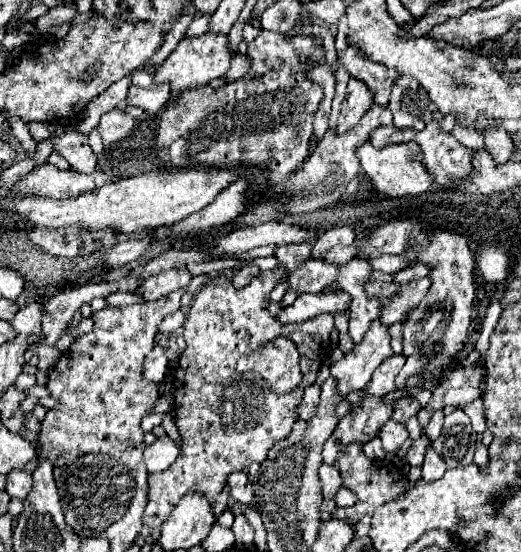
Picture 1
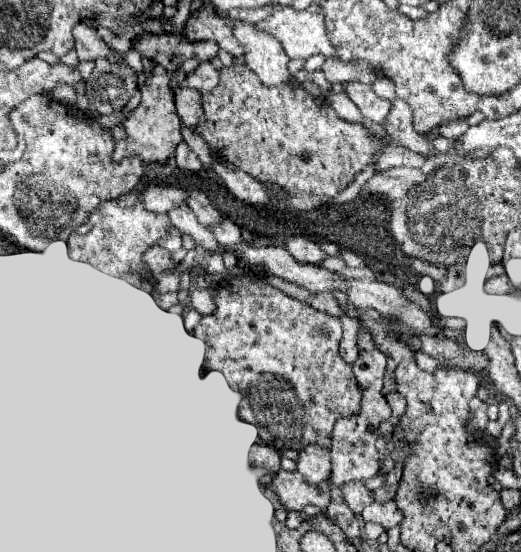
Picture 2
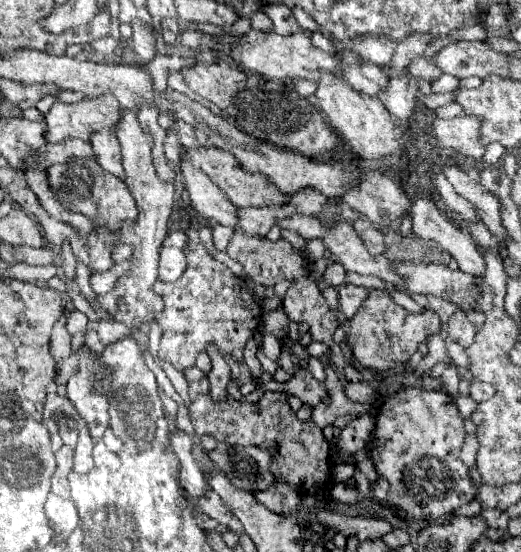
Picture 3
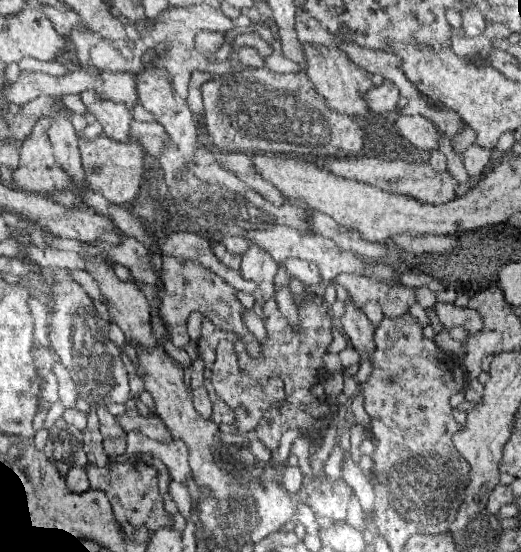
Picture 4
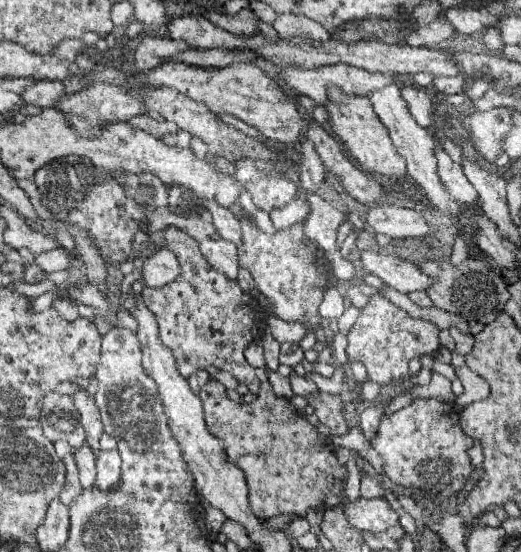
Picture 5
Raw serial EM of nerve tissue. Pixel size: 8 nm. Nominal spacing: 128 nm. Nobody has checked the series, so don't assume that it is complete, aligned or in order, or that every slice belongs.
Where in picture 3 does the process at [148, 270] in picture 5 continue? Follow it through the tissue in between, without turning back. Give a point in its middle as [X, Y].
[172, 262]

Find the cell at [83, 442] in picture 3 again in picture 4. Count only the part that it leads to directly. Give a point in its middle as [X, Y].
[96, 456]

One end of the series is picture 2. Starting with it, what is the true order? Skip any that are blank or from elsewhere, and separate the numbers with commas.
2, 1, 4, 3, 5

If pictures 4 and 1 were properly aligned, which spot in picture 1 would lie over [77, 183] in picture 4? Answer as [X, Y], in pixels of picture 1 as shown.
[443, 183]

